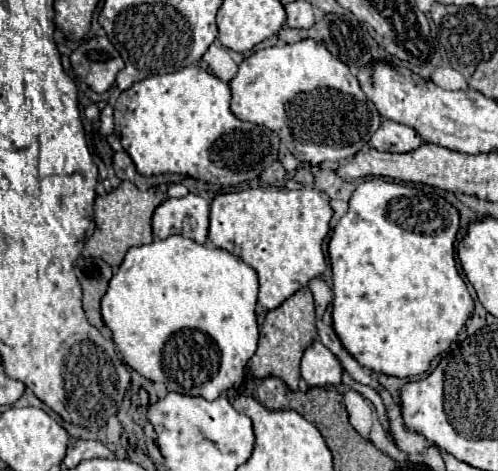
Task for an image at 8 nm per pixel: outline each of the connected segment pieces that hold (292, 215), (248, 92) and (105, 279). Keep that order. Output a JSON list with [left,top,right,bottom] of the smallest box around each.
[[209,185,333,311],[229,39,381,165],[75,259,113,329]]

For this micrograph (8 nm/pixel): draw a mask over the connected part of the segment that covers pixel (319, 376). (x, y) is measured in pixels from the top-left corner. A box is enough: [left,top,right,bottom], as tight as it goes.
[301,339,343,387]

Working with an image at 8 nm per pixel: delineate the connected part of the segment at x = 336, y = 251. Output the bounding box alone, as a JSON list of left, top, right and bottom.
[329,179,473,379]

